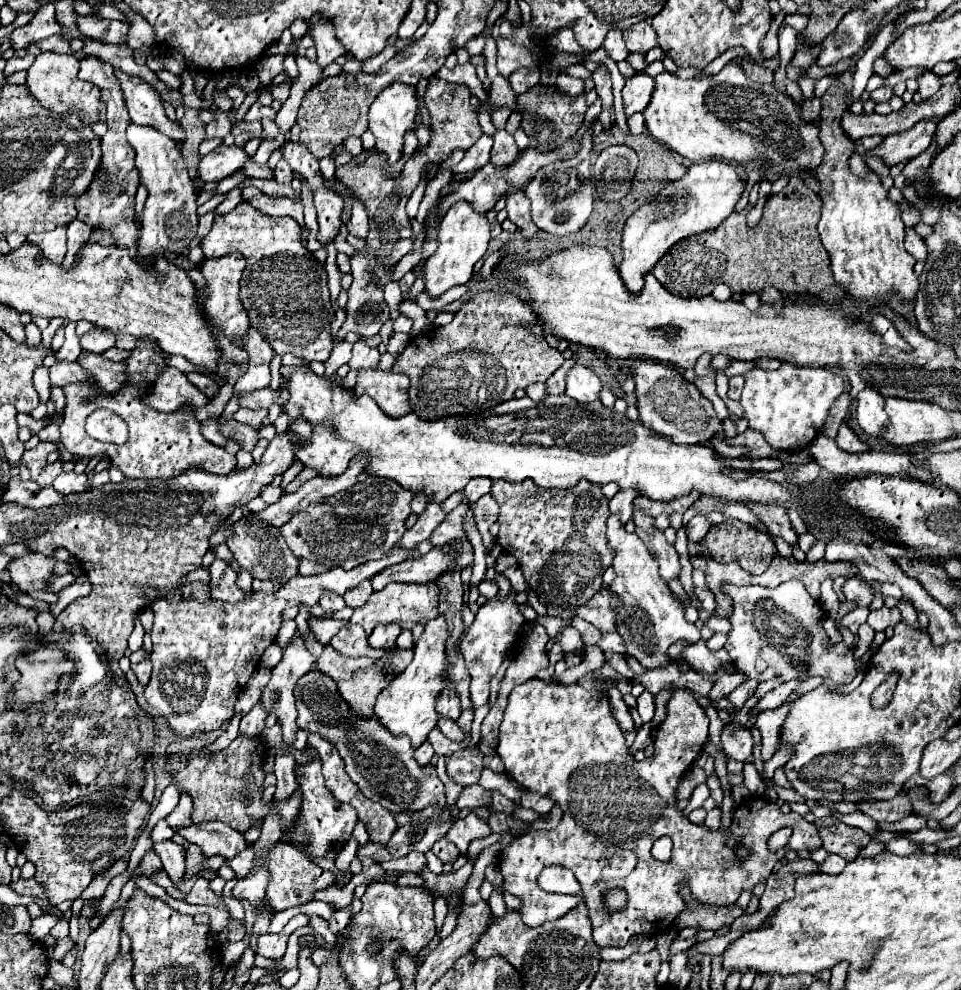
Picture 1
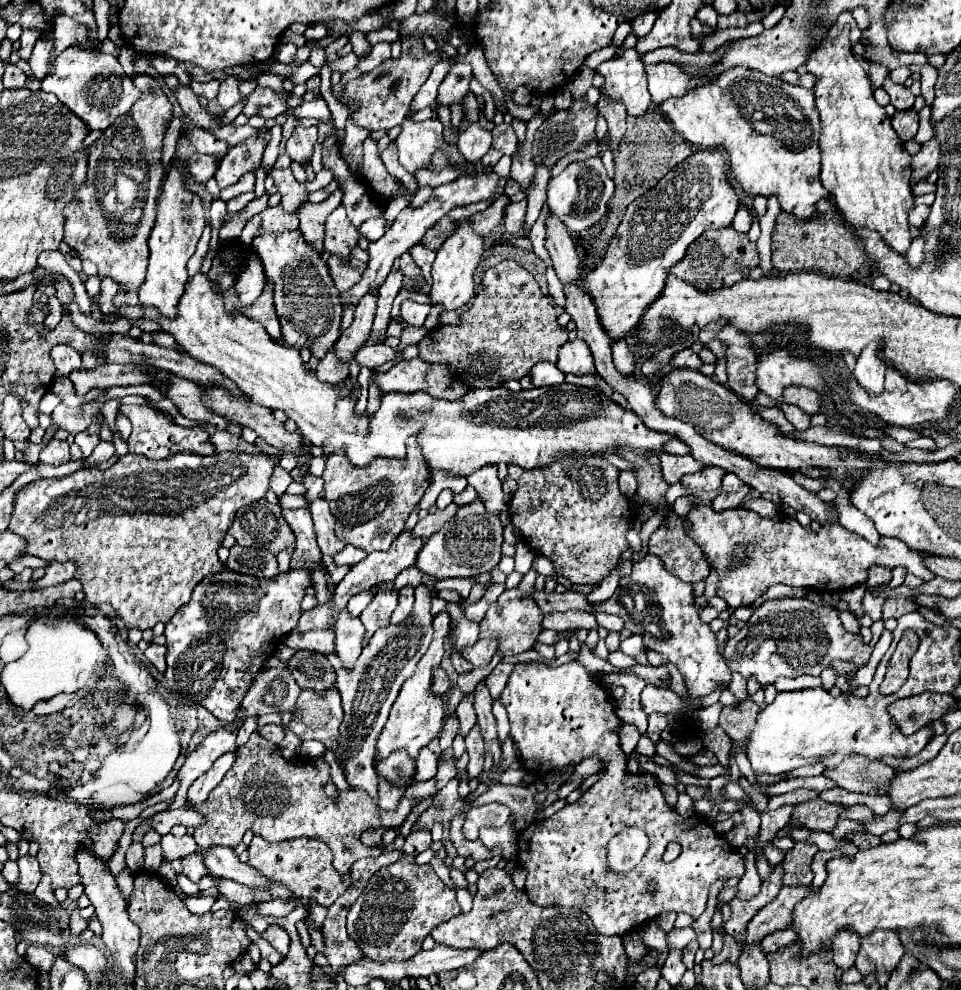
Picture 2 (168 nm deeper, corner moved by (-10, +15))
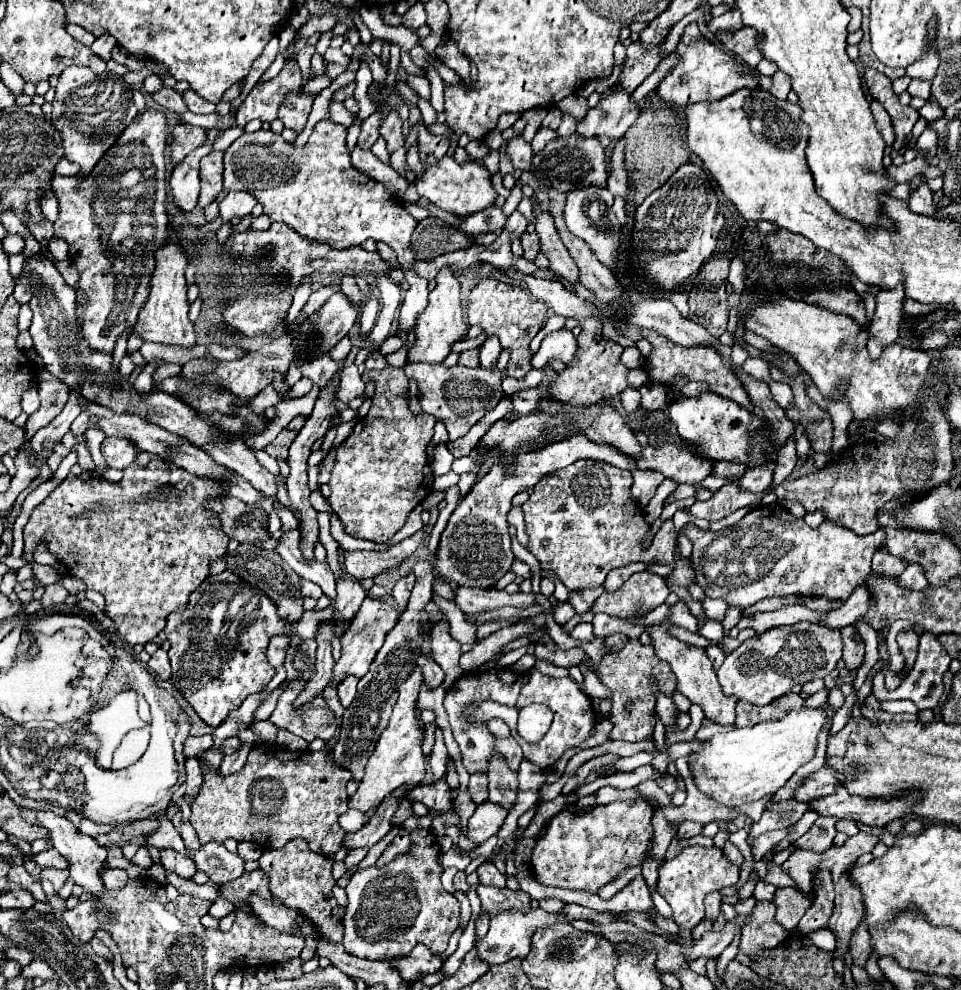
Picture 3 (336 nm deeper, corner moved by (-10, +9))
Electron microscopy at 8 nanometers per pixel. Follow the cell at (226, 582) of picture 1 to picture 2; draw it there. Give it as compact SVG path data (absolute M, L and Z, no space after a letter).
M180 452L178 456L168 456L166 460L150 460L146 456L126 454L108 470L84 468L84 470L76 470L74 474L64 476L64 478L46 478L46 480L36 480L36 482L24 486L14 496L14 510L12 510L8 530L28 540L26 552L32 556L40 556L44 560L58 560L58 562L66 562L66 560L78 562L76 578L84 586L84 608L94 608L98 604L110 604L116 610L116 614L122 618L122 622L126 624L128 630L132 630L132 628L146 630L146 628L154 628L156 622L168 622L174 616L174 612L182 604L186 604L186 600L190 600L190 592L194 590L198 580L202 580L214 572L222 572L222 568L226 568L226 564L222 564L218 560L216 550L222 544L222 538L226 536L226 532L234 520L234 514L242 506L252 504L266 496L266 492L270 490L270 478L272 478L276 466L278 464L274 460L270 460L270 456L264 452L258 452L258 454L220 452L216 456L198 456L192 452Z

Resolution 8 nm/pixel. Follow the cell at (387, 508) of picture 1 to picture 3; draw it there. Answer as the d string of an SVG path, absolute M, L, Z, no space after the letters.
M386 366L380 372L366 372L364 382L372 380L376 384L374 392L374 404L366 418L360 418L352 430L352 434L336 448L336 462L330 470L332 478L328 482L332 494L330 494L330 506L340 516L340 520L346 526L346 534L354 538L374 540L374 542L386 542L392 538L406 522L406 516L430 494L434 474L428 462L426 446L434 434L434 416L422 414L414 416L408 408L408 398L404 398L408 390L408 378L404 370Z

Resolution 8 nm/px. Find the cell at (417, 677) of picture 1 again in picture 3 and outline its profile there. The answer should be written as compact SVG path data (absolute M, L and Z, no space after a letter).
M416 668L410 674L410 678L400 686L400 694L394 704L390 722L382 730L382 734L376 742L376 750L366 764L366 778L362 778L358 792L354 796L350 796L350 808L368 812L370 808L380 806L380 802L384 798L392 796L392 792L396 792L398 788L408 786L408 790L412 790L422 784L426 758L422 754L422 744L420 744L422 732L416 726L416 700L418 700L420 684L422 684L422 670Z

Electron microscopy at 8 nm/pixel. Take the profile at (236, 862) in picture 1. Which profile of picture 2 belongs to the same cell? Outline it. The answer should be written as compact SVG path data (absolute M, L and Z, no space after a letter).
M256 836L248 846L248 856L248 864L262 872L266 878L274 880L276 884L286 884L294 896L314 898L322 906L330 906L338 896L342 896L342 892L346 892L346 888L350 888L350 876L340 874L332 866L332 852L320 840L294 838L282 842L266 842Z

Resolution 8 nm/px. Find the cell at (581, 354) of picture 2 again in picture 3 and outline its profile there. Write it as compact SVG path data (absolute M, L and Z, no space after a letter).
M562 328L556 332L550 332L544 340L536 356L532 356L532 368L542 368L548 358L558 358L564 364L568 364L574 358L576 352L576 338L572 336L570 330Z

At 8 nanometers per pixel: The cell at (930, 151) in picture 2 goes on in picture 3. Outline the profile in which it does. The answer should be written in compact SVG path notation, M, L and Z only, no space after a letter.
M922 184L918 190L914 190L910 194L910 202L908 202L908 208L916 214L922 214L922 216L932 216L932 218L940 218L938 216L938 206L934 204L932 200L932 192L928 188L928 184Z

